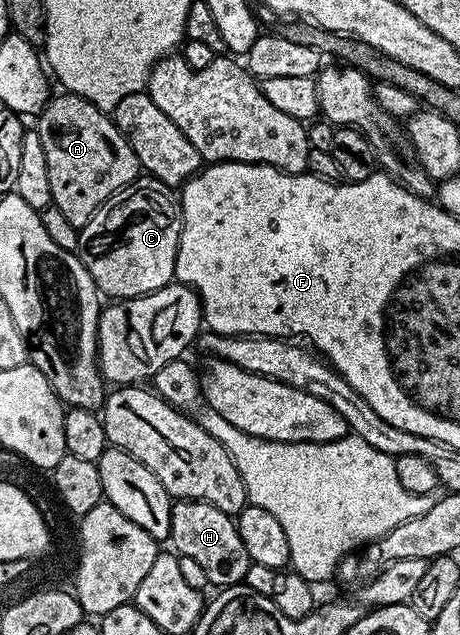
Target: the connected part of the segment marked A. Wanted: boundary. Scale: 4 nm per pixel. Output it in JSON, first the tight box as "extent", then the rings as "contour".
{"extent":[35,92,139,228],"contour":[[[61,92],[58,98],[57,95],[50,97],[36,122],[35,129],[39,140],[43,140],[43,153],[47,155],[47,176],[51,179],[52,205],[57,206],[59,212],[63,212],[67,220],[71,220],[73,226],[80,228],[87,225],[93,213],[111,195],[137,181],[139,167],[131,144],[127,144],[125,137],[117,131],[117,125],[109,114],[85,98],[68,92]]]}

